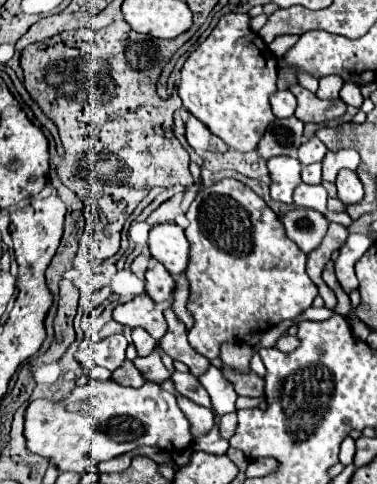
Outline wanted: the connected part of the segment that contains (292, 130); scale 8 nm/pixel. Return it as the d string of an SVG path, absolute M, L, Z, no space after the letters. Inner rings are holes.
M296 116L274 120L258 144L258 154L264 160L270 160L274 156L296 156L296 150L302 142L304 122L300 122Z

